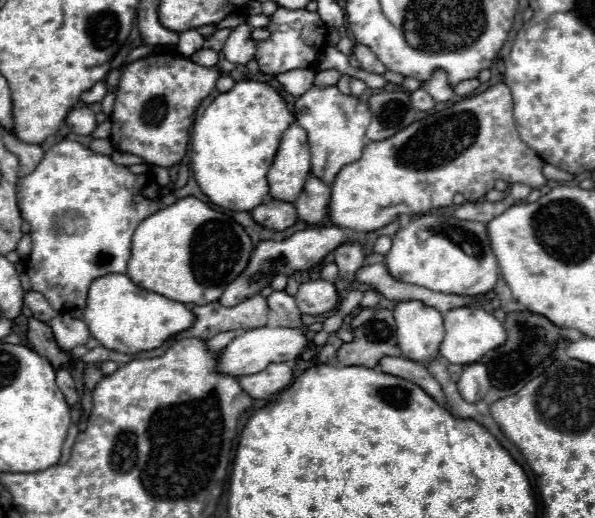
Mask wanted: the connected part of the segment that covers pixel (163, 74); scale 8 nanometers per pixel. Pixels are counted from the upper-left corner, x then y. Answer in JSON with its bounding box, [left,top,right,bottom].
[110,53,220,169]

